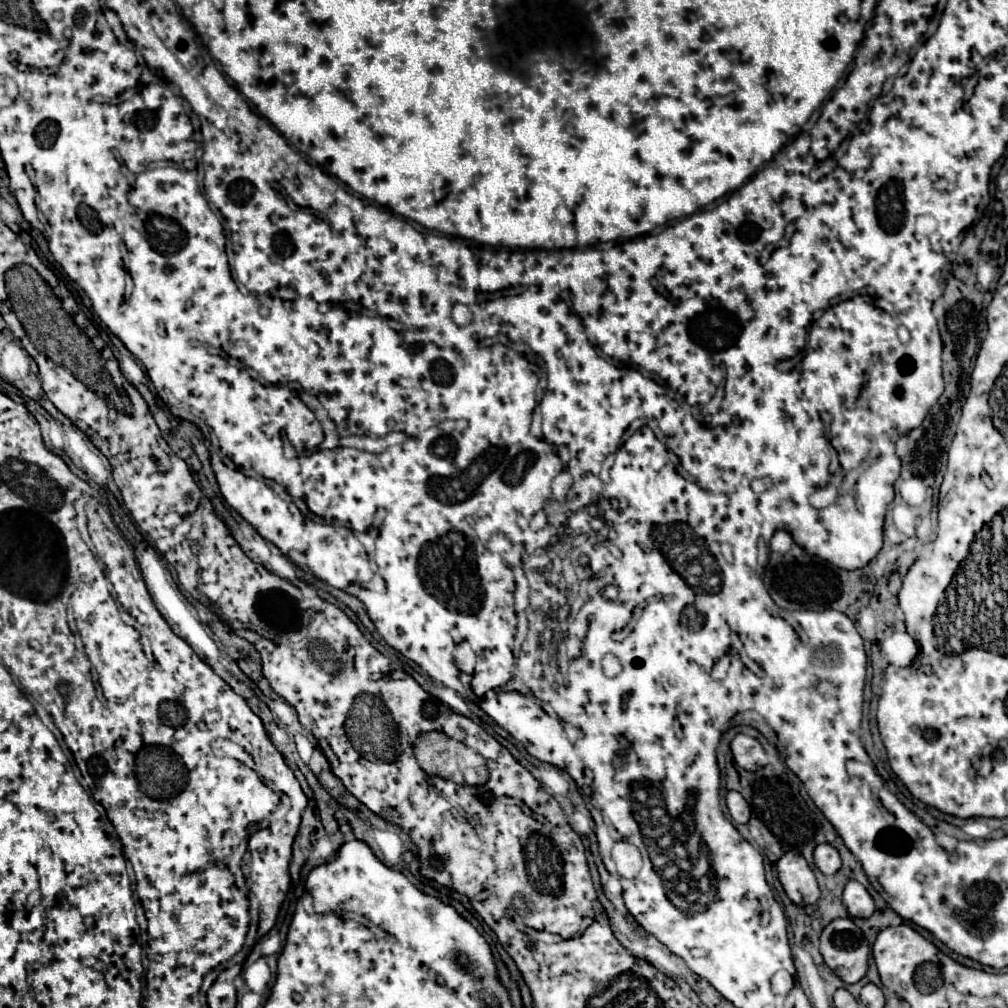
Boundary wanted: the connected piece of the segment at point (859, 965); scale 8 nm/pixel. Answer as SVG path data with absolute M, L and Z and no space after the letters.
M838 918L822 930L820 954L836 976L846 984L854 984L868 970L870 946L850 918Z

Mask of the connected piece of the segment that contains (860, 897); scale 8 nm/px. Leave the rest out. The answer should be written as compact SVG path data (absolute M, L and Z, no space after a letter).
M848 880L844 894L842 894L844 906L848 908L852 918L870 918L874 914L874 900L868 894L868 890L856 882L856 880Z

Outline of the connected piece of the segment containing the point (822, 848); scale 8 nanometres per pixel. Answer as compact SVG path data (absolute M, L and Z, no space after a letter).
M820 844L814 850L814 862L816 862L816 866L818 866L818 870L822 874L830 876L830 874L838 872L838 868L840 868L838 850L834 846L830 846L830 844Z

